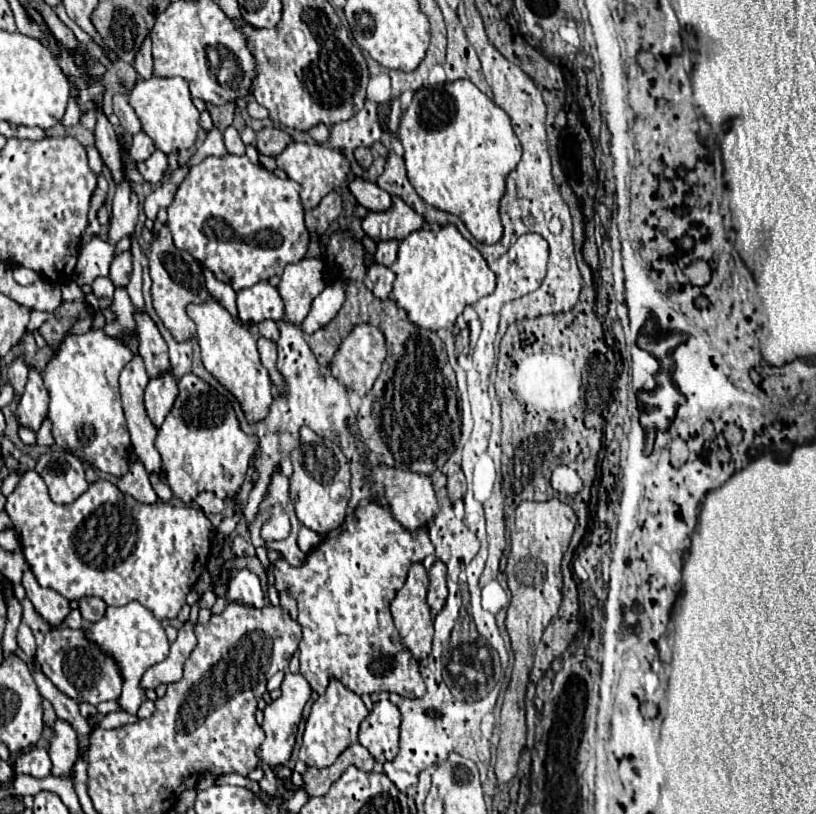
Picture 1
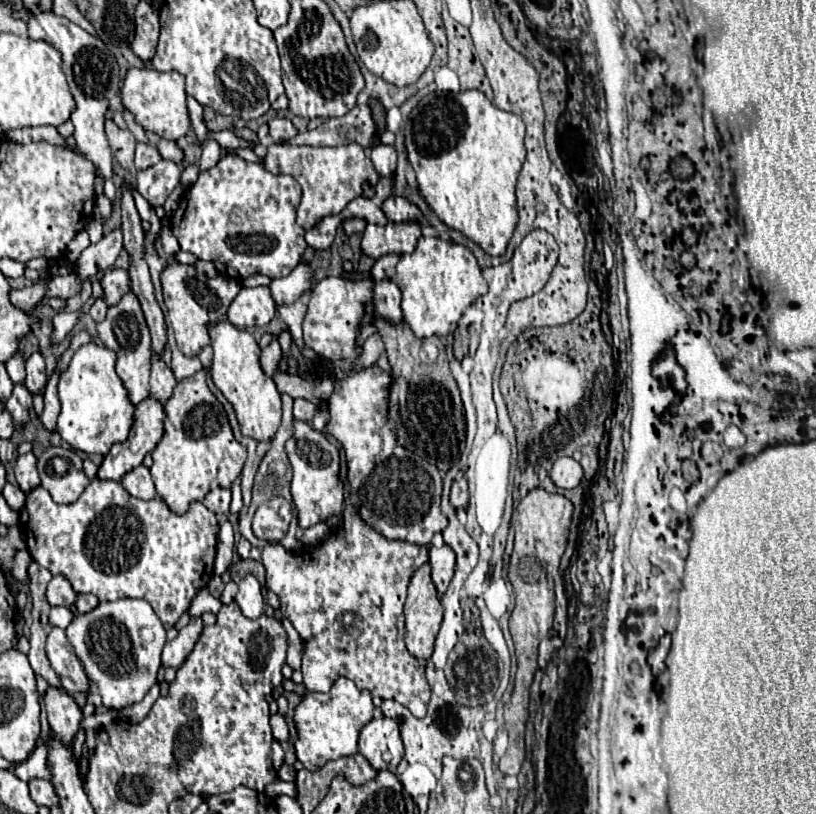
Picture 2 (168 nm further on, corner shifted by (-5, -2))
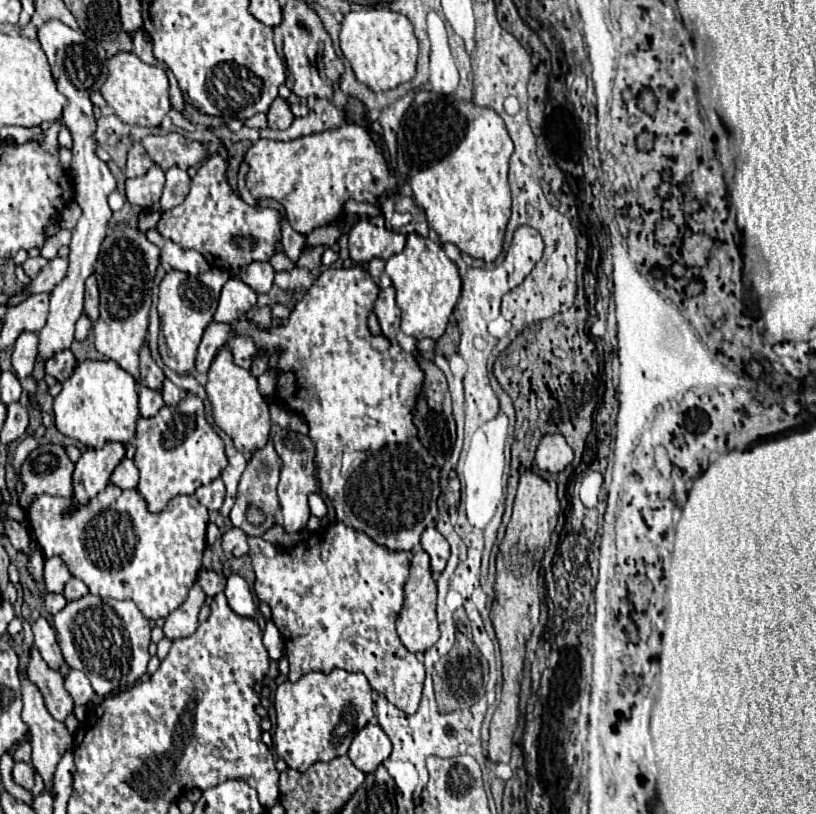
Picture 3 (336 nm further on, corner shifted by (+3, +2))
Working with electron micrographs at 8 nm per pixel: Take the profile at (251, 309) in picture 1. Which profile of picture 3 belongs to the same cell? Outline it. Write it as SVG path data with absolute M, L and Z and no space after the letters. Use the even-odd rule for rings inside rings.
M232 277L222 289L218 309L214 313L214 321L218 323L236 323L242 319L250 309L256 307L258 295L252 287L248 287L242 279Z

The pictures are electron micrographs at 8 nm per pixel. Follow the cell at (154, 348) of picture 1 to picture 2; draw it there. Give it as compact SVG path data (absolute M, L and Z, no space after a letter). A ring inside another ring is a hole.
M152 357L150 397L160 403L166 403L166 399L170 399L170 395L172 395L174 383L176 383L176 379L174 379L174 373L168 369L168 365L162 359Z

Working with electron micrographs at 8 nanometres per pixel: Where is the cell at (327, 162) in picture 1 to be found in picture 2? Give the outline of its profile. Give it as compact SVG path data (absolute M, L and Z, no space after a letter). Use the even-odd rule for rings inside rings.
M276 143L276 145L268 147L268 155L264 157L262 165L270 173L292 175L300 183L300 187L302 187L302 201L298 205L296 221L304 229L312 229L324 217L340 213L352 199L362 195L362 185L366 181L370 181L370 185L376 187L376 183L380 179L376 169L374 169L374 165L372 165L372 161L370 161L370 157L366 155L366 149L362 145L358 145L358 143L348 143L348 145L342 145L342 147L300 147L300 145L290 145L290 143Z

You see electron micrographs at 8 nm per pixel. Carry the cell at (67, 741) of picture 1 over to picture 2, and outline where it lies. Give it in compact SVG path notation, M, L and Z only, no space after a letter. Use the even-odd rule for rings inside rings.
M48 687L48 691L44 693L44 709L48 713L52 733L58 735L58 739L62 739L64 743L70 743L78 733L82 721L82 711L74 697L64 689Z

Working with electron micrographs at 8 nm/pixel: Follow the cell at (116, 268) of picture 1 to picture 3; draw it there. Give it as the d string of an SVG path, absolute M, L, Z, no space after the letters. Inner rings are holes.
M90 275L86 279L86 301L84 301L84 313L96 321L98 319L98 303L100 303L100 295L98 295L98 283L96 277Z

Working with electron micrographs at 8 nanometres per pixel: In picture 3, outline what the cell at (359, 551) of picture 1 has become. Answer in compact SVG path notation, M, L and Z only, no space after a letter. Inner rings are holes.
M336 521L324 531L310 535L308 539L292 545L278 547L262 537L250 537L250 559L254 565L256 581L254 591L260 601L266 601L272 609L272 621L284 637L284 653L290 661L288 679L296 683L310 671L330 673L332 669L344 669L350 673L364 673L370 687L384 695L398 709L414 715L422 697L424 665L406 651L396 633L396 617L404 603L404 583L408 579L412 551L390 551L374 543L366 533L346 527Z

